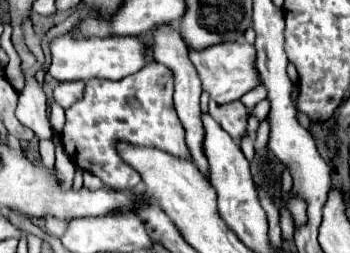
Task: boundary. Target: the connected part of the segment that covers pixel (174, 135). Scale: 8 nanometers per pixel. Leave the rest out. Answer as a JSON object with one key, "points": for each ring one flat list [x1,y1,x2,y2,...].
{"points":[[149,62,145,68,141,68,137,74,131,74,123,80,103,80,103,78,91,78,85,82,85,94,79,102,75,102,71,108,65,110,65,128,61,134,61,144,69,158,81,166,83,170,99,176,107,188,117,190,129,190,141,184,141,176,129,168,123,160,119,160,113,142,115,140,127,140,137,146,155,146,165,152,173,152,173,156,189,158,187,146,183,140,183,126,179,124,179,118,173,108,173,72,159,62]]}

